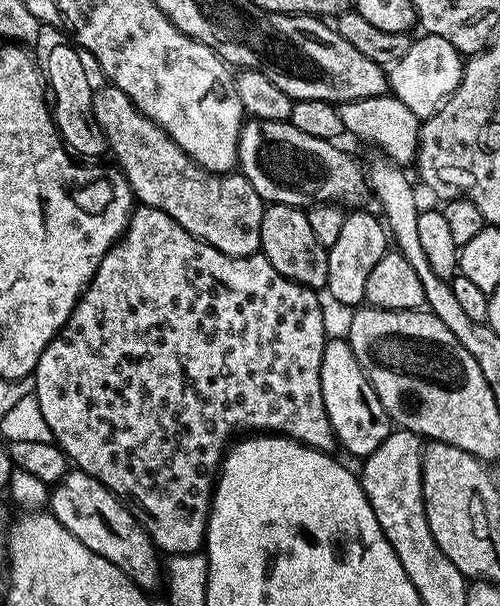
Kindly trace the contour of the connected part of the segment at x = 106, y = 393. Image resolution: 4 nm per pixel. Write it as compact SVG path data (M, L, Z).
M143 204L133 208L120 240L110 247L92 280L81 293L70 319L52 338L46 351L42 351L36 364L34 394L52 432L53 442L64 450L69 462L79 472L88 473L101 481L127 505L140 526L148 532L148 538L157 550L168 555L197 552L206 541L208 510L212 506L212 490L221 460L226 446L237 435L279 435L298 441L301 445L309 445L311 449L332 451L332 448L337 448L338 442L322 399L320 372L326 334L320 296L317 290L294 283L274 271L270 259L266 259L261 252L249 257L231 257L184 230L170 215Z

